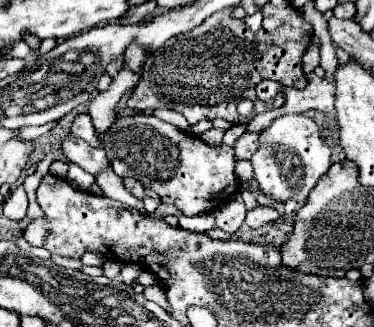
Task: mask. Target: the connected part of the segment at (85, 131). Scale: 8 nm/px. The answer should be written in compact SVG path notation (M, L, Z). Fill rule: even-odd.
M81 113L75 117L73 125L71 125L71 133L79 139L85 139L89 145L93 147L99 147L101 145L101 139L95 135L95 129L93 129L93 123L91 123L91 117L87 113Z

